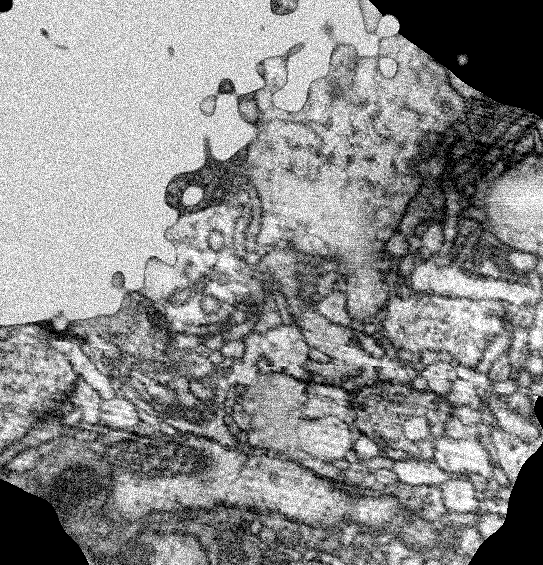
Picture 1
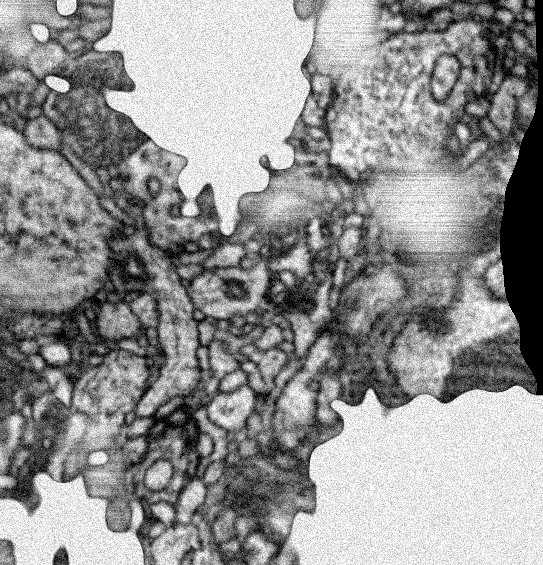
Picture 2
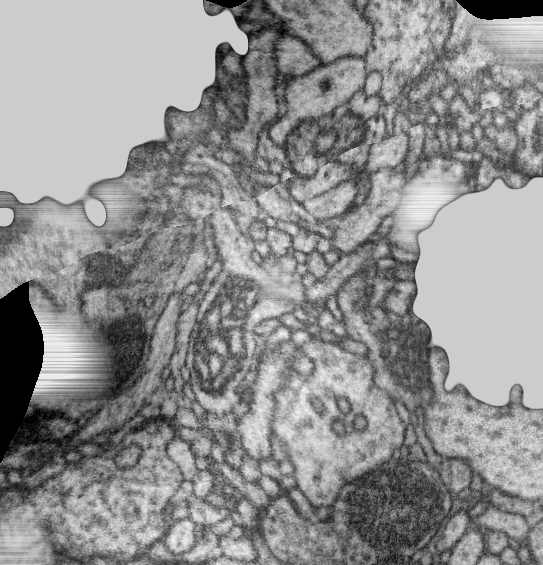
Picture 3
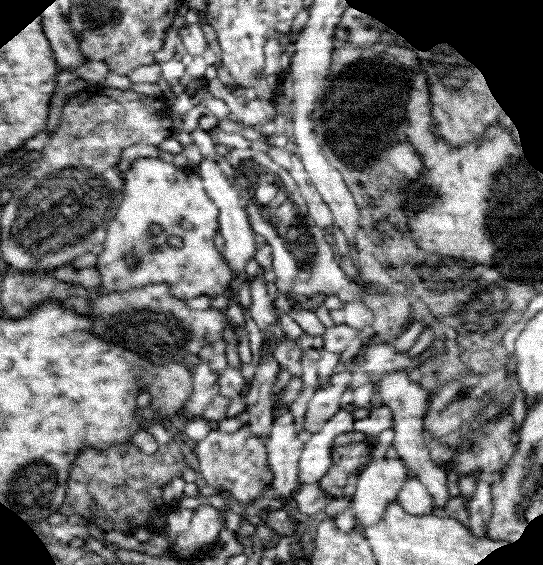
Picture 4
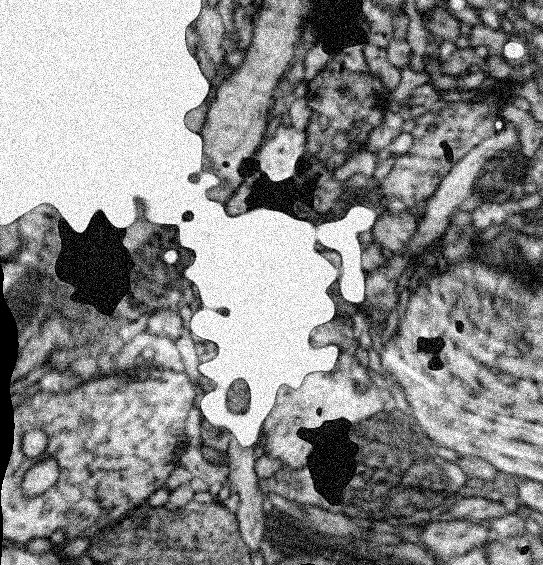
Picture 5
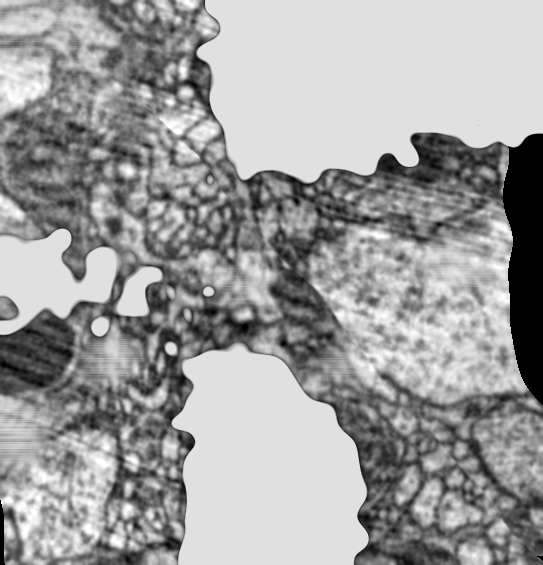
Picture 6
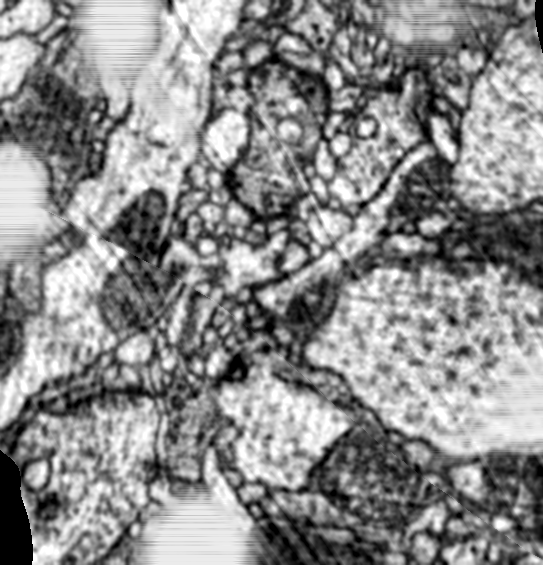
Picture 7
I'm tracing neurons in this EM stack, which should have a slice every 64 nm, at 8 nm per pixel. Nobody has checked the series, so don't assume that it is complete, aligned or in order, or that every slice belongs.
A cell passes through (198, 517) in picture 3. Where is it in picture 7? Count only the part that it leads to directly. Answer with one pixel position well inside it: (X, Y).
(153, 509)

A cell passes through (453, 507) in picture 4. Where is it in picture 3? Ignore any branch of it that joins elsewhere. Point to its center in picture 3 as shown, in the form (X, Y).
(258, 19)

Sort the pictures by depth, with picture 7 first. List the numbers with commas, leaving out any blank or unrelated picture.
7, 5, 1, 2, 6, 3, 4

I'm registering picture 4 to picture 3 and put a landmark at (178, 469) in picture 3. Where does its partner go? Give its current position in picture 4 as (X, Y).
(233, 80)

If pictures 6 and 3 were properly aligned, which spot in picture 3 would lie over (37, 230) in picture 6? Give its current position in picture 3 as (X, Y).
(92, 234)

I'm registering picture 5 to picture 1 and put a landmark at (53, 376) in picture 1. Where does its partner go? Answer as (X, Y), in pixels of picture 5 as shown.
(165, 394)

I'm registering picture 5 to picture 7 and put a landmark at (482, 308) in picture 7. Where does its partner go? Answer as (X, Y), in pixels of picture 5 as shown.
(516, 346)

